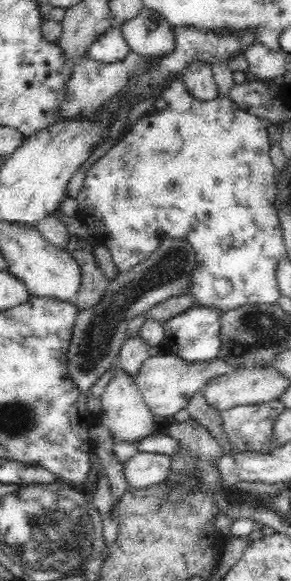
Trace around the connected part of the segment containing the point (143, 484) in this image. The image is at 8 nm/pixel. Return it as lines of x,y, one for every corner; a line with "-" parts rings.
137,452
123,464
122,474
130,490
141,491
168,478
171,458
162,454

